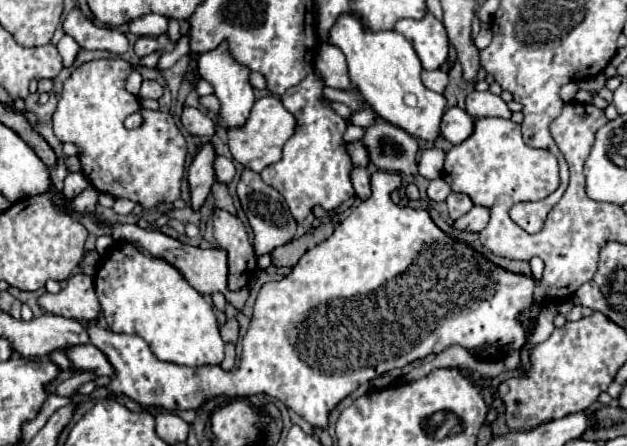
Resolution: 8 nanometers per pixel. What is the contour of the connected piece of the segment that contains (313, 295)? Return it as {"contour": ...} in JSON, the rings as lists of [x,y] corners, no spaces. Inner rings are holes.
{"contour":[[[375,170],[371,174],[371,190],[373,196],[369,200],[359,202],[359,206],[355,206],[351,210],[351,214],[335,228],[335,232],[319,246],[315,246],[313,250],[305,252],[299,260],[297,266],[293,266],[293,270],[279,282],[267,282],[263,284],[257,300],[255,300],[255,310],[253,310],[253,318],[249,324],[247,334],[243,336],[243,352],[241,352],[241,362],[237,370],[223,370],[221,366],[179,366],[179,364],[171,364],[171,362],[161,362],[155,358],[155,354],[151,352],[151,348],[147,346],[147,342],[139,336],[129,336],[129,334],[115,334],[111,330],[103,330],[99,328],[95,322],[87,322],[87,330],[91,336],[91,342],[107,356],[109,364],[113,366],[113,378],[107,386],[99,386],[97,390],[93,390],[89,394],[89,400],[97,400],[97,398],[107,398],[107,396],[115,396],[115,394],[123,394],[131,400],[135,400],[137,404],[141,404],[143,408],[163,408],[167,412],[175,412],[175,410],[197,410],[201,404],[219,398],[219,396],[237,396],[237,398],[251,398],[251,396],[259,396],[259,394],[269,394],[271,398],[281,400],[289,410],[297,412],[301,418],[305,418],[313,428],[327,428],[329,422],[329,412],[351,392],[355,392],[359,388],[359,384],[369,382],[377,376],[381,376],[383,372],[389,372],[393,368],[401,368],[417,358],[425,358],[429,354],[437,354],[441,350],[445,350],[451,344],[459,344],[467,350],[483,346],[483,344],[499,344],[499,348],[503,348],[503,352],[509,350],[521,350],[525,340],[527,340],[527,330],[517,322],[517,314],[523,308],[531,306],[533,300],[533,286],[535,280],[531,276],[521,276],[521,274],[513,274],[513,272],[505,272],[503,268],[491,264],[489,260],[485,260],[481,254],[473,252],[467,244],[451,240],[447,234],[443,234],[431,220],[431,216],[427,214],[427,210],[415,210],[415,208],[403,208],[393,204],[391,200],[391,192],[401,186],[401,178],[397,172],[383,172],[383,170]]]}

